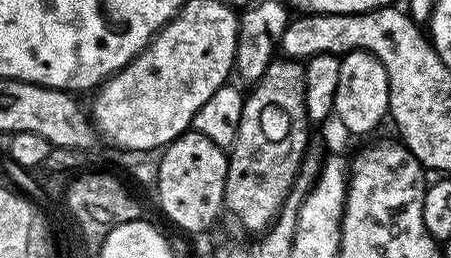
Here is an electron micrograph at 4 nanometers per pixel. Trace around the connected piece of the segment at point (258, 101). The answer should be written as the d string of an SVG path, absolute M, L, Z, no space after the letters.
M277 56L262 72L262 76L247 91L242 120L238 124L238 132L234 144L228 154L228 179L224 193L224 210L236 217L236 222L248 234L260 236L272 225L274 219L280 215L280 209L288 199L292 185L296 183L296 173L304 159L305 150L309 149L308 113L306 112L306 72L304 62Z

